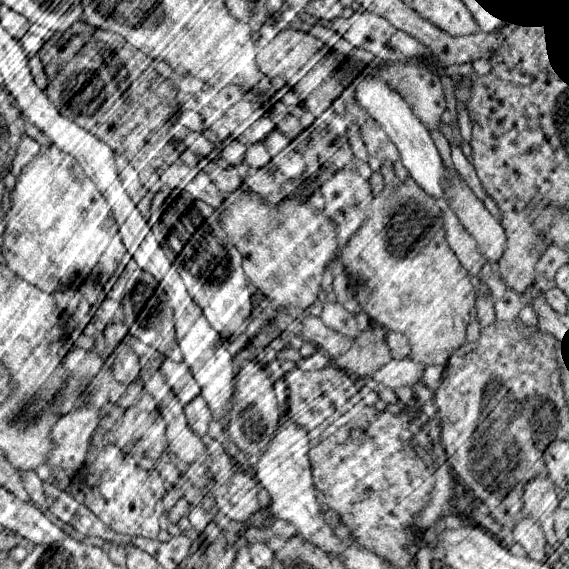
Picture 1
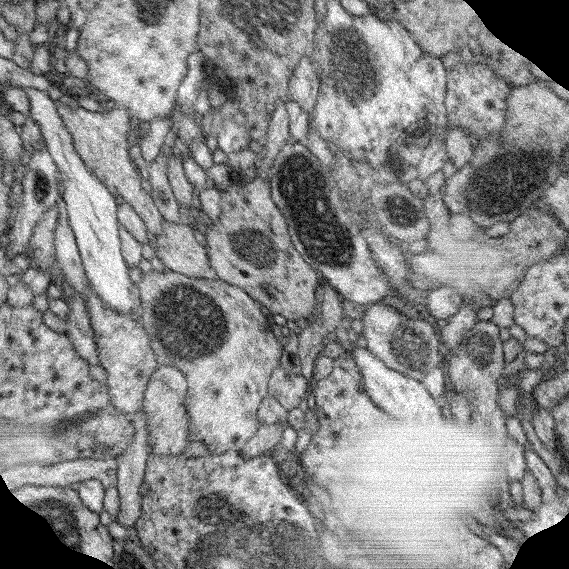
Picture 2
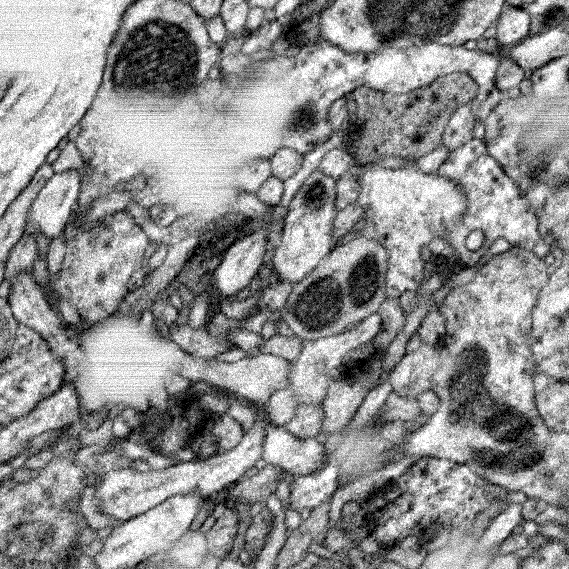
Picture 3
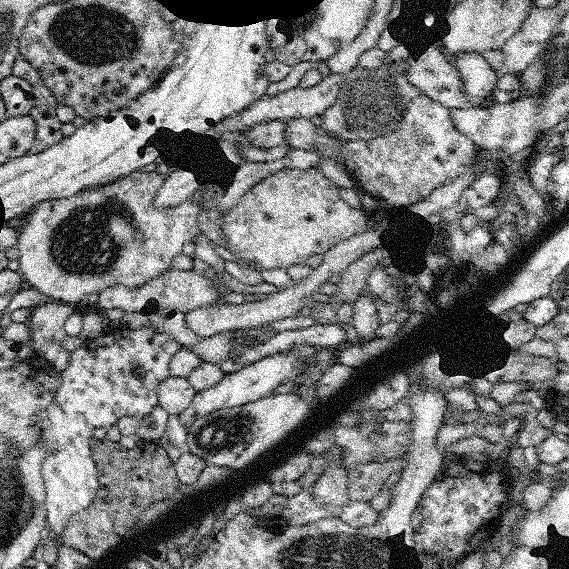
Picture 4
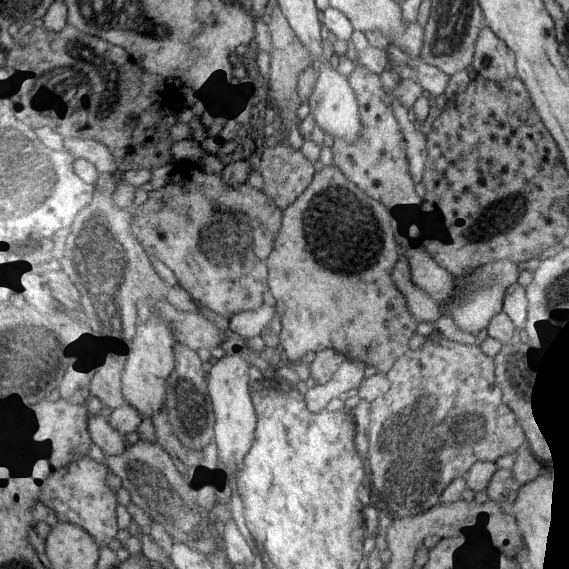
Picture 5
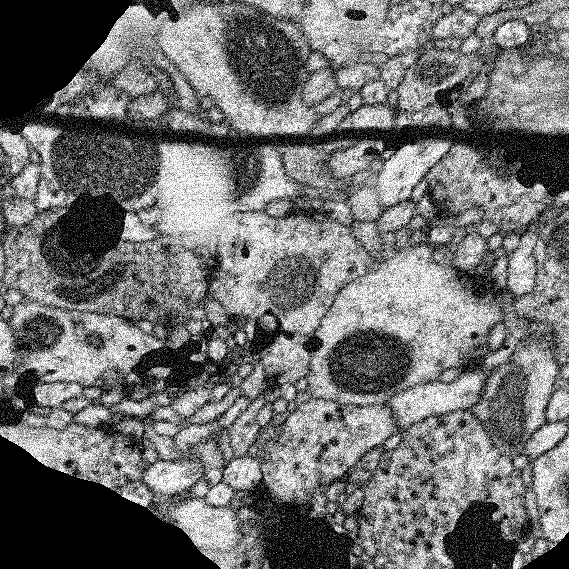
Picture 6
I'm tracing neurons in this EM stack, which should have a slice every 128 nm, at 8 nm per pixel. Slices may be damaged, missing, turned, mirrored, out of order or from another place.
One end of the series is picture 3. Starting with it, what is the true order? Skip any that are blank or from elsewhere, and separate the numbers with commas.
3, 4, 1, 2, 5, 6

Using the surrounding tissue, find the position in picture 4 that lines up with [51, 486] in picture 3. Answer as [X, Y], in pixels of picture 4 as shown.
[526, 199]

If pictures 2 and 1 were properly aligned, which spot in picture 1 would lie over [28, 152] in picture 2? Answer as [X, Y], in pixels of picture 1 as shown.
[363, 17]

